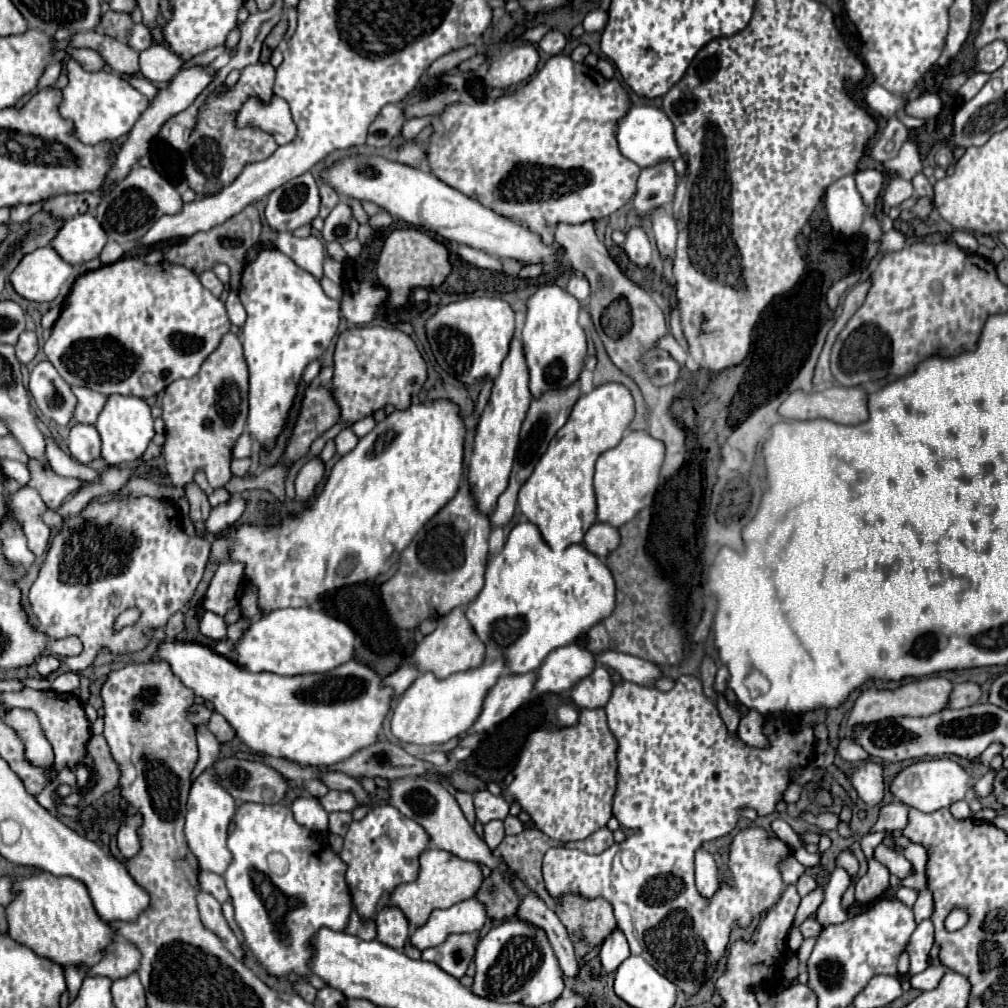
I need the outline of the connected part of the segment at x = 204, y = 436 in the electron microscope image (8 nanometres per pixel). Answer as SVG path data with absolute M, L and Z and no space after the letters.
M228 332L220 346L204 360L200 372L186 380L176 380L166 388L162 400L162 420L166 424L166 474L174 486L192 482L196 470L204 470L212 488L224 486L230 478L230 448L244 432L248 416L248 368L242 344Z

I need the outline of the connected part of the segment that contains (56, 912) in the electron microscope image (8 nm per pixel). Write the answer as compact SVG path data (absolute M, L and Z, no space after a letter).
M40 872L18 880L14 892L18 894L6 908L8 934L40 958L60 964L64 968L70 998L74 1000L86 972L102 960L104 948L114 940L114 930L96 914L88 888L76 878Z

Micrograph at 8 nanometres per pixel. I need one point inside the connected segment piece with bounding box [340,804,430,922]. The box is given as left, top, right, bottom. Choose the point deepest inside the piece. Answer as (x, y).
(382, 851)

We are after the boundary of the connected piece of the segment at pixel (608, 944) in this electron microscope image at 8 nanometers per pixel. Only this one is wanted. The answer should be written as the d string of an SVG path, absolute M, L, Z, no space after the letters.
M616 928L610 936L606 936L602 950L600 950L600 960L606 972L614 972L626 958L630 956L630 948L628 948L628 940L626 936L622 936L622 930Z

